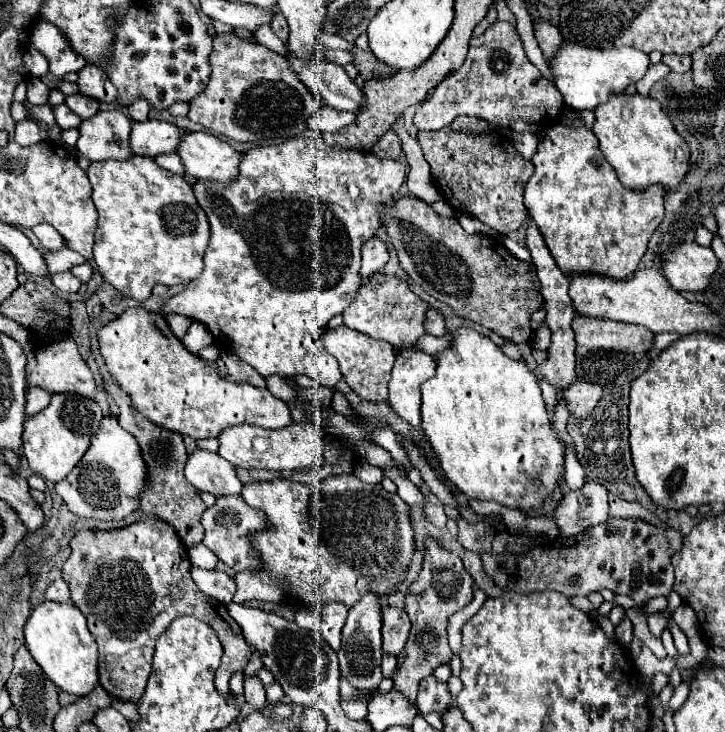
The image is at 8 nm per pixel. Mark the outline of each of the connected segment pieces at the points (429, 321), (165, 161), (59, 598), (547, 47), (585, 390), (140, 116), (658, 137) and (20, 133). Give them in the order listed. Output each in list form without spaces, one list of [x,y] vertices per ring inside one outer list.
[[[429,309],[427,319],[425,319],[425,329],[429,335],[445,335],[447,333],[447,325],[445,325],[445,317],[437,311],[437,309]]]
[[[169,153],[169,155],[157,155],[155,157],[155,163],[167,171],[173,171],[173,173],[179,173],[183,175],[183,165],[179,163],[179,155],[175,153]]]
[[[55,579],[49,587],[45,597],[49,601],[57,601],[57,603],[71,603],[71,593],[69,593],[69,585],[63,579]]]
[[[541,21],[535,25],[535,39],[537,39],[545,59],[553,59],[555,53],[563,47],[563,39],[561,39],[557,27],[553,27],[547,21]]]
[[[575,381],[571,385],[571,391],[565,391],[565,403],[567,403],[567,411],[577,417],[577,419],[587,419],[591,417],[597,401],[601,399],[603,389],[599,385],[591,385],[591,383],[583,383],[583,381]]]
[[[135,99],[131,105],[129,105],[129,117],[133,121],[145,121],[147,115],[149,115],[149,103],[145,99]]]
[[[617,95],[617,99],[609,99],[603,107],[595,109],[595,125],[593,133],[599,139],[599,147],[605,155],[605,159],[613,165],[617,171],[619,181],[623,187],[631,191],[645,191],[651,185],[661,185],[665,191],[677,189],[691,169],[691,151],[689,145],[683,141],[683,137],[675,131],[671,119],[661,109],[661,105],[653,99],[643,99],[639,95]]]
[[[19,121],[17,129],[15,129],[15,143],[21,147],[29,147],[41,141],[47,141],[49,135],[47,131],[43,131],[37,123],[33,121]]]

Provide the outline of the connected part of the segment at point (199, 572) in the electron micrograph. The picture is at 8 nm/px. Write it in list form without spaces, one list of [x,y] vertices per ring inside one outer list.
[[[191,567],[191,577],[195,581],[195,585],[209,597],[219,599],[221,603],[231,603],[233,595],[237,591],[237,585],[233,581],[233,577],[229,577],[227,573],[221,571],[207,571],[201,567]]]

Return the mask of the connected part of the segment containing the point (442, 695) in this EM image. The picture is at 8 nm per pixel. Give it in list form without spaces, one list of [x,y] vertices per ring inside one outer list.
[[[433,675],[431,679],[425,679],[421,685],[419,685],[419,695],[417,695],[417,709],[423,713],[423,715],[429,715],[429,713],[445,713],[451,703],[453,703],[453,695],[449,693],[447,685],[445,683],[439,683]]]

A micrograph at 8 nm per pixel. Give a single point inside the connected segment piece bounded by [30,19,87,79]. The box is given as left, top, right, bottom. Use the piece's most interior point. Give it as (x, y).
(45, 37)

